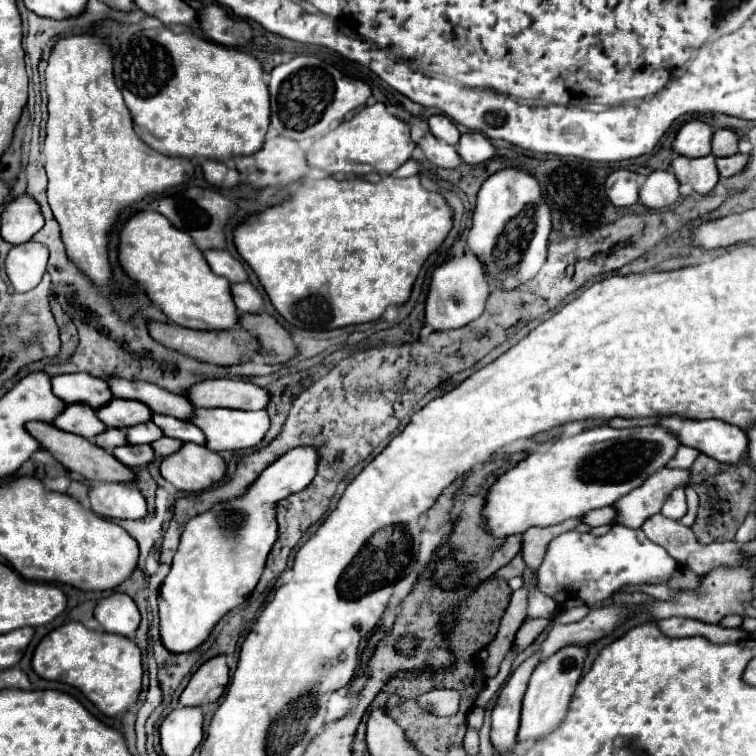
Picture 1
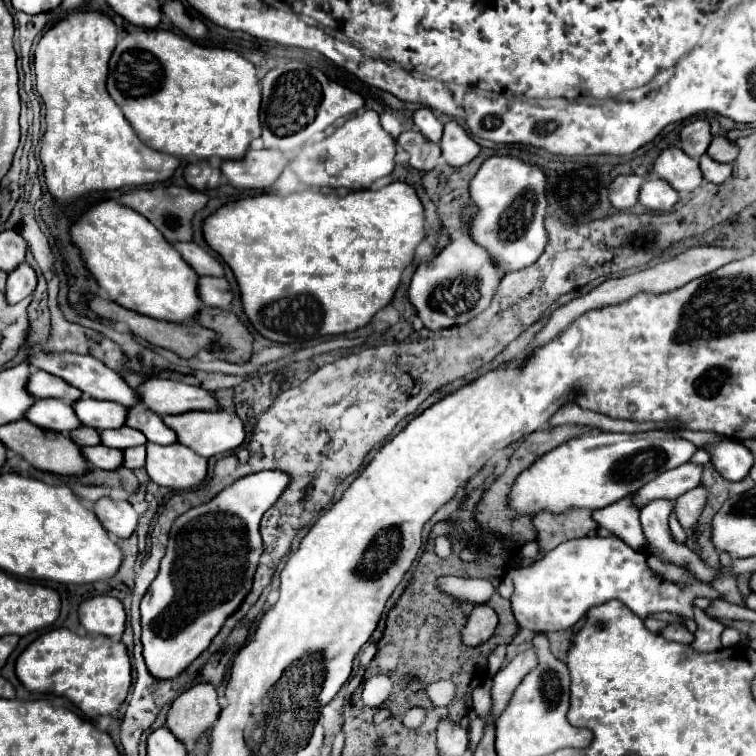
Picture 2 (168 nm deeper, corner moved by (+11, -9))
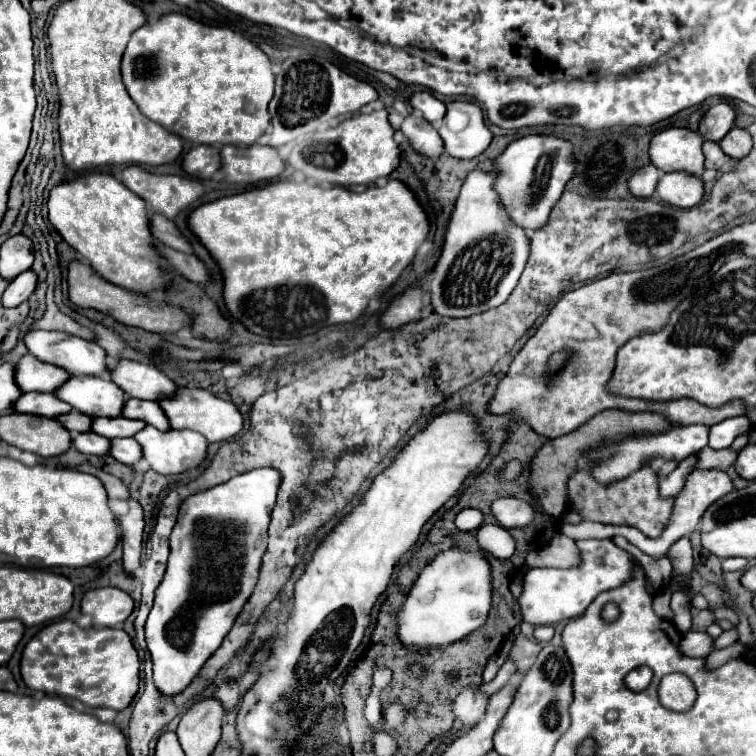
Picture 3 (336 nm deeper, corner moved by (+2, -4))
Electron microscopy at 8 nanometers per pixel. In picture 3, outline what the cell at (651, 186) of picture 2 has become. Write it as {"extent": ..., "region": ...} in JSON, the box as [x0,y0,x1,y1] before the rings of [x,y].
{"extent":[657,172,705,208],"region":[[[687,172],[663,174],[663,178],[657,184],[657,198],[677,208],[697,206],[703,194],[705,190],[701,176],[689,176]]]}

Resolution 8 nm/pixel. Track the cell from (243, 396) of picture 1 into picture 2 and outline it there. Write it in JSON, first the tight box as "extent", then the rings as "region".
{"extent":[140,379,220,415],"region":[[[148,379],[142,385],[140,399],[158,415],[182,415],[188,411],[220,409],[210,391],[168,379]]]}

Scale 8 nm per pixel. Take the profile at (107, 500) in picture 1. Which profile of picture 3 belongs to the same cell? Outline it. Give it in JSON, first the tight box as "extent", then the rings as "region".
{"extent":[121,500,143,576],"region":[[[129,500],[129,514],[121,516],[121,544],[123,544],[123,570],[127,576],[139,576],[141,568],[141,540],[143,540],[143,510],[137,500]]]}

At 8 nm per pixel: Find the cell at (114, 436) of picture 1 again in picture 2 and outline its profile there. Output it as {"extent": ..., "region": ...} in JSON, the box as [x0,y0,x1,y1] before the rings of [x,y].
{"extent":[70,427,102,447],"region":[[[80,427],[80,429],[72,431],[70,437],[78,447],[94,447],[94,445],[102,443],[100,433],[96,429],[90,429],[90,427]]]}

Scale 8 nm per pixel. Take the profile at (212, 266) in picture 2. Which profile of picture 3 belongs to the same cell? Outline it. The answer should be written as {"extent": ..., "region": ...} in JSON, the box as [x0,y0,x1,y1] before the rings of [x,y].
{"extent":[149,214,193,254],"region":[[[151,214],[149,230],[151,230],[155,240],[159,240],[159,242],[163,242],[163,244],[167,244],[179,252],[191,252],[193,254],[191,244],[181,236],[181,232],[177,230],[177,226],[171,220],[165,220],[165,216]]]}

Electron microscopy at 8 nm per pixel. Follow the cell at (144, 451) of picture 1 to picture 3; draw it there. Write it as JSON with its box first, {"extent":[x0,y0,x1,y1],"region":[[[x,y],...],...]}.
{"extent":[73,432,109,456],"region":[[[85,432],[85,434],[75,434],[73,436],[73,448],[77,448],[83,454],[95,454],[103,456],[109,452],[109,440],[103,436],[97,436],[95,432]]]}

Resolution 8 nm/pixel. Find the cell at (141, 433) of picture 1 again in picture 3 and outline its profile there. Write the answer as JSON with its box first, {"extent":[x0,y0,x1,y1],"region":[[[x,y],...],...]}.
{"extent":[91,416,145,440],"region":[[[117,416],[117,418],[93,418],[91,432],[113,440],[113,438],[133,437],[141,428],[145,428],[143,420],[129,420],[129,418]]]}

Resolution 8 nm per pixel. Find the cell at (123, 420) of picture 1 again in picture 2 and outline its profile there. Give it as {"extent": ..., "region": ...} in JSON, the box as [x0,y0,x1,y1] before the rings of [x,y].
{"extent":[74,397,128,429],"region":[[[84,397],[74,403],[74,411],[82,425],[88,425],[92,429],[120,429],[126,425],[128,409],[120,403],[112,401],[96,401],[90,397]]]}

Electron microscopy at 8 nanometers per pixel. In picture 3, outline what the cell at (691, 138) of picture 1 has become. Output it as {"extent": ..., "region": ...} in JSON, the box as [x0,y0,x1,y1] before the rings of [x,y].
{"extent":[699,102,735,142],"region":[[[719,102],[711,106],[699,124],[699,134],[705,140],[721,142],[723,136],[735,126],[735,110],[729,102]]]}

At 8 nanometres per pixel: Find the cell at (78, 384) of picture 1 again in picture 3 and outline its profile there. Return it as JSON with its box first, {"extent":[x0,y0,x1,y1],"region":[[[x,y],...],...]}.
{"extent":[15,354,69,392],"region":[[[25,354],[15,364],[15,384],[19,384],[21,392],[55,392],[69,374],[55,364],[45,364],[35,356]]]}

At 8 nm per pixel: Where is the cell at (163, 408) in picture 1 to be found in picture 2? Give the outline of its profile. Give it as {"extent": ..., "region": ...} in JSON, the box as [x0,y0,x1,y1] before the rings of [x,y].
{"extent":[30,353,140,407],"region":[[[38,353],[38,355],[32,355],[30,357],[30,365],[46,371],[46,373],[52,373],[56,377],[62,377],[64,381],[68,381],[70,385],[74,385],[76,389],[80,389],[86,397],[92,397],[92,399],[100,399],[100,401],[116,401],[124,407],[130,407],[130,405],[136,405],[140,403],[140,397],[134,389],[130,389],[124,379],[114,373],[112,369],[108,369],[102,361],[90,357],[90,355],[76,355],[76,353]]]}

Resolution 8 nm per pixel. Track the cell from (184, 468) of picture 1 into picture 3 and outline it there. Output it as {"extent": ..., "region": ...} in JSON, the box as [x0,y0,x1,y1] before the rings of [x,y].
{"extent":[135,426,207,474],"region":[[[145,426],[135,440],[143,450],[143,458],[159,474],[179,474],[197,468],[207,454],[207,440],[193,430],[161,432]]]}

